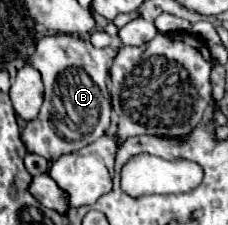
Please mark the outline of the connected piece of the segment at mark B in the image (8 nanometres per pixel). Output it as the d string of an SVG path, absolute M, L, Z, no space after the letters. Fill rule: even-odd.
M54 35L38 41L36 53L30 57L30 65L40 71L46 91L38 117L28 121L20 133L28 153L56 161L62 155L80 151L106 133L112 109L106 87L108 61L116 51L116 45L96 49L90 41L84 41L78 35Z

